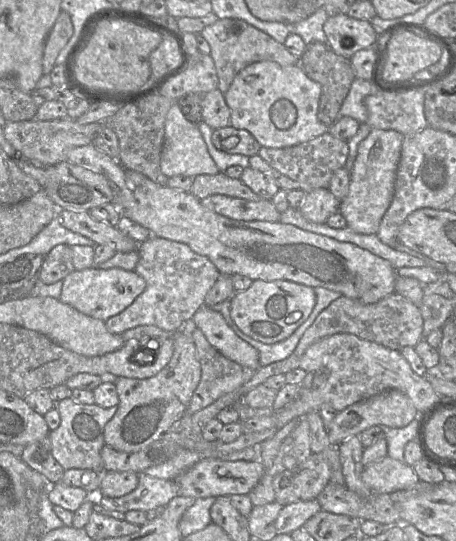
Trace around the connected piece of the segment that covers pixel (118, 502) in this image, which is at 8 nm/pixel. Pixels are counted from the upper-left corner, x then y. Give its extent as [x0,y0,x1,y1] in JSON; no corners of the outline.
[94,474,179,514]

